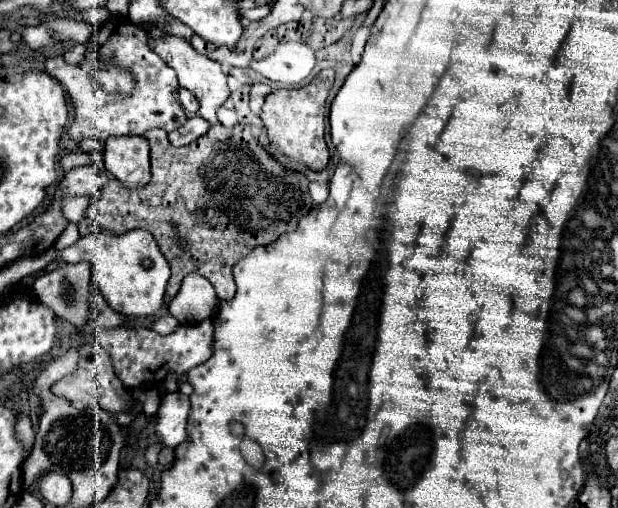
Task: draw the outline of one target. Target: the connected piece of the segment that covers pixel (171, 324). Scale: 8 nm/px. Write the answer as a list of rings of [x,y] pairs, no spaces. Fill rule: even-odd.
[[[163,315],[163,317],[155,319],[155,323],[151,325],[151,329],[157,331],[157,333],[161,333],[161,335],[169,335],[169,333],[175,331],[177,325],[179,325],[179,323],[177,323],[171,315]]]

